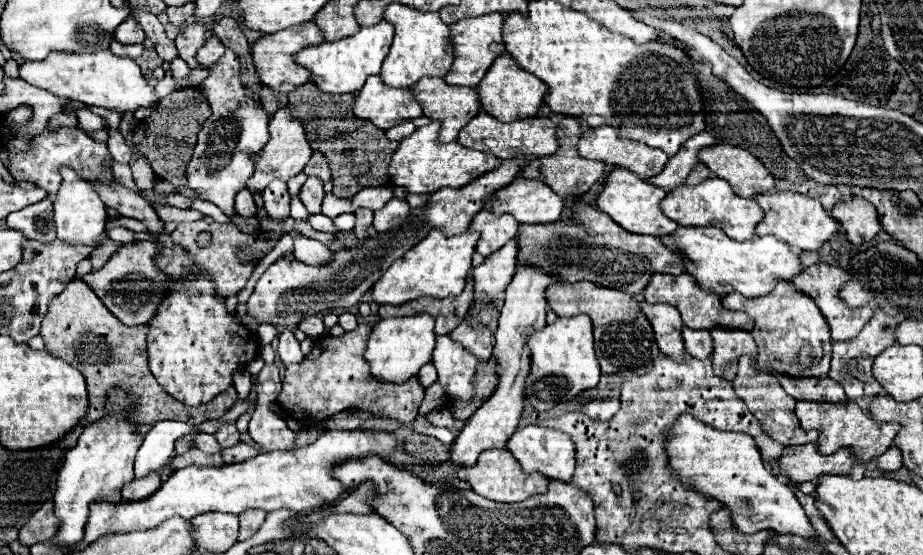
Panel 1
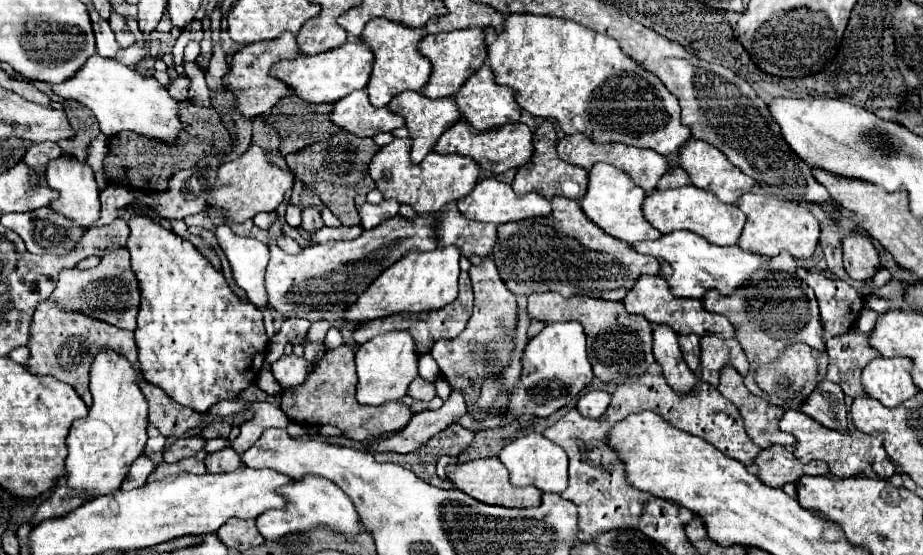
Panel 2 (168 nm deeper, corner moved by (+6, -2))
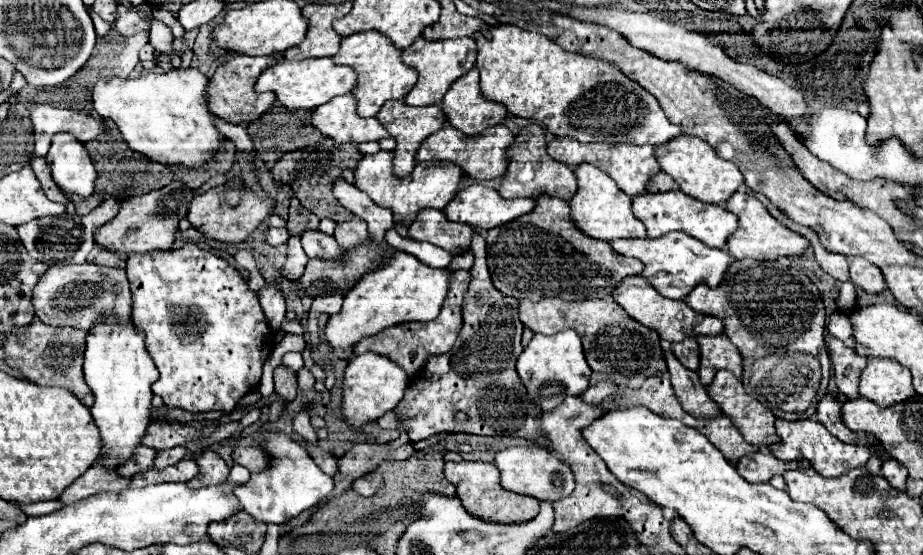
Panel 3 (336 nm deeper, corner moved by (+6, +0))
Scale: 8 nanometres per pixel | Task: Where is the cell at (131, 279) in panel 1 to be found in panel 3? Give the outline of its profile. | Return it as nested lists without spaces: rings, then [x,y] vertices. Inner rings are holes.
[[[54,264],[46,268],[32,292],[34,314],[44,320],[44,324],[72,326],[80,330],[88,330],[102,314],[116,314],[122,322],[128,322],[132,314],[130,298],[132,296],[126,272],[120,268],[106,268],[96,264]]]

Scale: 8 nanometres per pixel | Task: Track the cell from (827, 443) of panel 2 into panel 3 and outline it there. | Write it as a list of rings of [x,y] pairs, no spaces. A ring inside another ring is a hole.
[[[808,418],[808,420],[798,420],[798,422],[788,422],[788,420],[776,420],[776,432],[780,436],[780,444],[782,446],[770,446],[772,456],[776,456],[778,460],[808,460],[812,464],[812,468],[826,476],[826,478],[836,478],[842,476],[854,468],[860,468],[866,464],[866,460],[870,458],[872,450],[868,446],[852,446],[852,444],[844,444],[838,438],[834,438],[818,420]]]

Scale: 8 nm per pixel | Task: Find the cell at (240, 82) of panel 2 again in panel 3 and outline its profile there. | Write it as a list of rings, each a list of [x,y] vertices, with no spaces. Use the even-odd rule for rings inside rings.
[[[234,54],[226,62],[222,62],[216,68],[214,76],[210,78],[210,82],[206,86],[206,94],[204,94],[210,114],[214,114],[220,120],[230,122],[230,124],[244,124],[244,122],[252,122],[252,120],[260,118],[272,106],[276,96],[272,96],[272,92],[264,92],[264,94],[254,92],[254,84],[258,80],[260,72],[272,64],[274,64],[274,56],[250,58],[244,54]]]

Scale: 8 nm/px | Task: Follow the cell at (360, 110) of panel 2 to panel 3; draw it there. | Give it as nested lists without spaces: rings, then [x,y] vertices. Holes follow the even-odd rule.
[[[344,94],[340,98],[334,98],[322,106],[318,106],[314,112],[312,112],[312,126],[316,130],[322,132],[322,136],[328,136],[336,142],[370,142],[370,140],[382,140],[388,136],[388,132],[384,130],[384,126],[380,126],[380,122],[376,118],[360,118],[356,114],[356,100],[354,96],[350,94]]]

